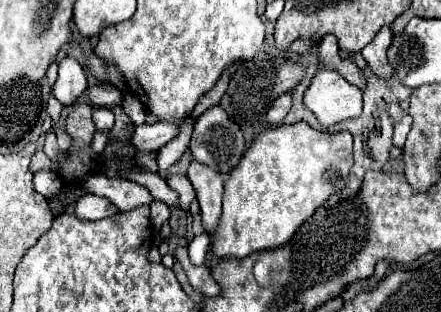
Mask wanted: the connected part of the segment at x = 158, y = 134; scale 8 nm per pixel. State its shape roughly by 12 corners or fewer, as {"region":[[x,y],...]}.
{"region":[[184,121],[138,125],[130,143],[158,151],[176,137]]}

